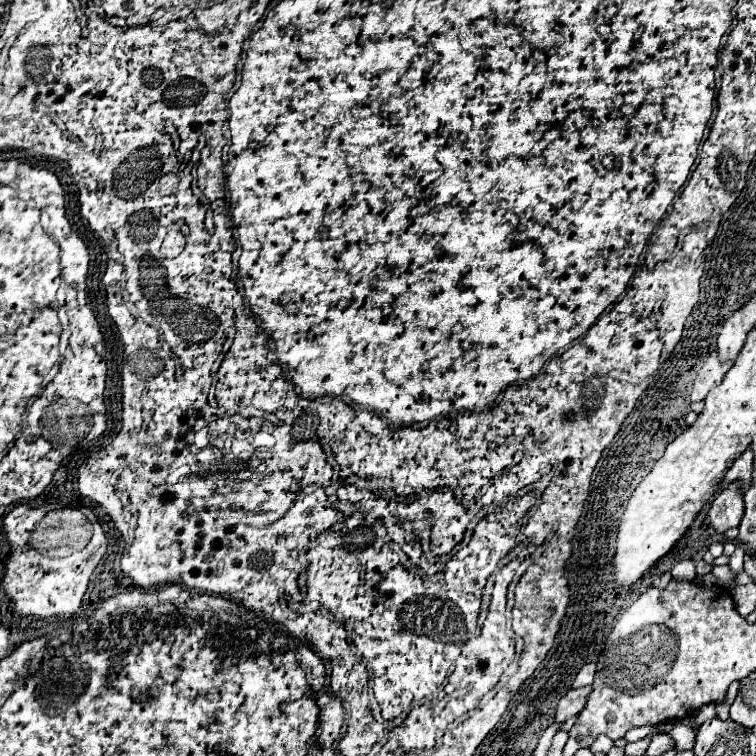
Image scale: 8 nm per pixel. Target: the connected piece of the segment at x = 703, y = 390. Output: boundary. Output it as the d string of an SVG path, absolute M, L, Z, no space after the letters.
M717 352L709 354L707 362L703 364L703 368L699 370L697 378L695 378L695 384L693 384L693 392L691 392L691 402L697 402L697 400L705 400L707 392L711 388L715 388L717 384L721 384L725 372L733 366L733 360L719 360L717 358Z

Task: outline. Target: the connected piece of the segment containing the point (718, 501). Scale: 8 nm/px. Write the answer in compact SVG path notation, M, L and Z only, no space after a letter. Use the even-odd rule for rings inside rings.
M737 482L727 484L725 488L719 490L715 500L711 502L709 520L719 534L725 534L729 528L737 528L743 518L745 504L743 504L743 494L739 488L741 486Z

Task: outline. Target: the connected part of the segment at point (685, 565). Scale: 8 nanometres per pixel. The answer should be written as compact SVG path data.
M683 560L683 562L675 564L675 568L673 568L673 580L691 582L695 578L697 578L697 572L695 572L695 562L693 560Z

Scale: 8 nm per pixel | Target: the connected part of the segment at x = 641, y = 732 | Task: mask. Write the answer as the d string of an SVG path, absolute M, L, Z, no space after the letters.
M643 726L643 728L631 728L627 734L625 734L625 740L627 742L637 742L637 740L641 740L641 738L645 738L645 736L649 736L649 734L653 734L655 732L655 728L653 726Z

